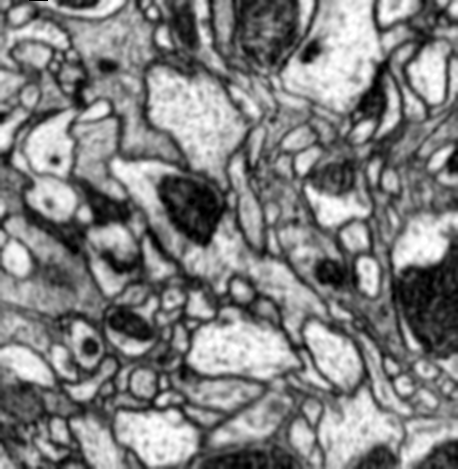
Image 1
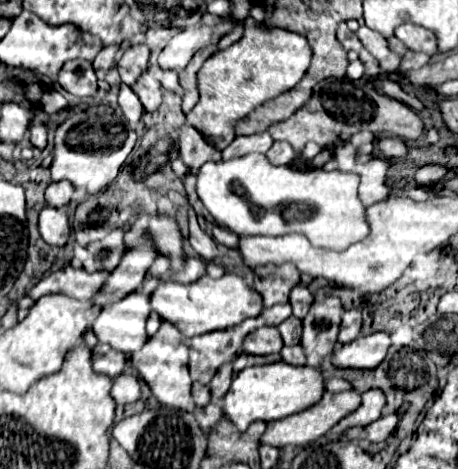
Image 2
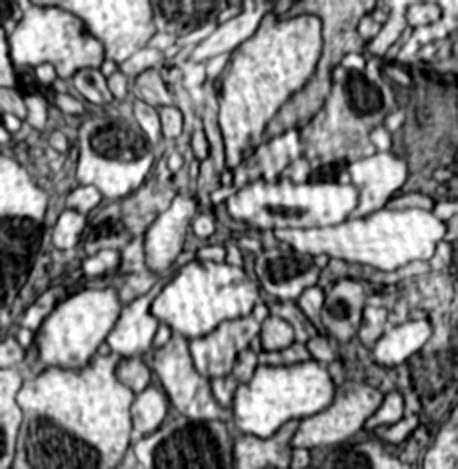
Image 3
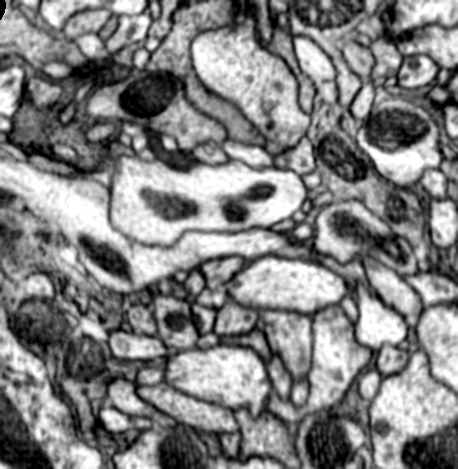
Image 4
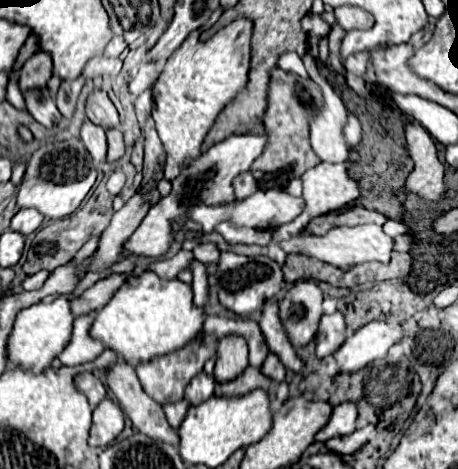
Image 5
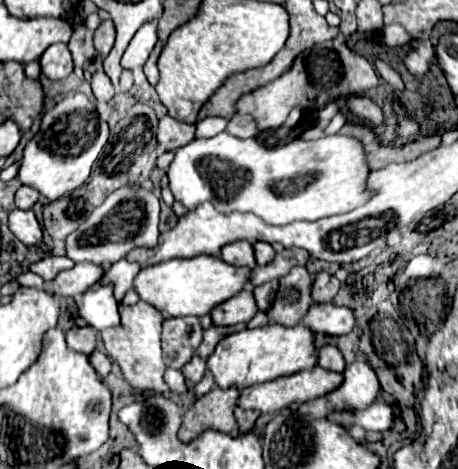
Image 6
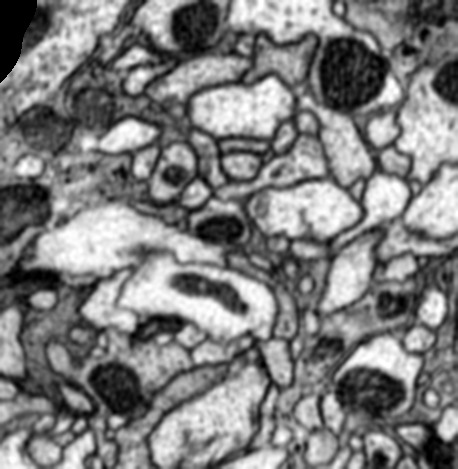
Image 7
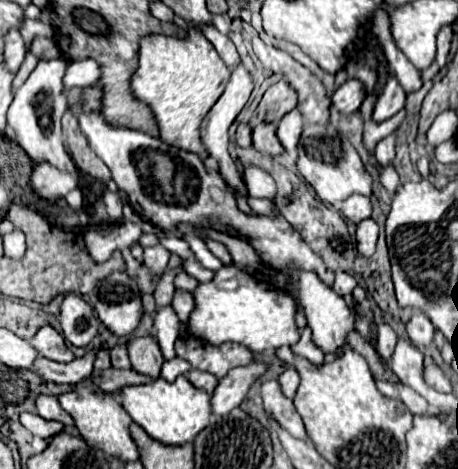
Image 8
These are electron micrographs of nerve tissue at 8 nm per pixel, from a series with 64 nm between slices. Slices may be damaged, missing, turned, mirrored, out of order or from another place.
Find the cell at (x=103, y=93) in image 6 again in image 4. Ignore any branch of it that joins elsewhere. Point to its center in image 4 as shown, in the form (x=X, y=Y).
(x=360, y=107)

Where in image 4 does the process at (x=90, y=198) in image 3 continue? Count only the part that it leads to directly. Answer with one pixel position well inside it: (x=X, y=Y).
(x=433, y=182)

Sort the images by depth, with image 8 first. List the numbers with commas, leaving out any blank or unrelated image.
8, 1, 5, 3, 7, 2, 4, 6

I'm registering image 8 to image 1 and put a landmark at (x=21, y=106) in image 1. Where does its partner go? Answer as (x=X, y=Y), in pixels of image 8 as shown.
(x=7, y=53)

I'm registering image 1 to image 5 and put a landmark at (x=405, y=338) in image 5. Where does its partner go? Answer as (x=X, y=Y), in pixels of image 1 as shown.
(x=1, y=360)

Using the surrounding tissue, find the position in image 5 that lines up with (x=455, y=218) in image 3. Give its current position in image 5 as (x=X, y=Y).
(x=412, y=232)

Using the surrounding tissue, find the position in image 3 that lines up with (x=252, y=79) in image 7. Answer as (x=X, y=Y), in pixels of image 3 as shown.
(x=285, y=424)

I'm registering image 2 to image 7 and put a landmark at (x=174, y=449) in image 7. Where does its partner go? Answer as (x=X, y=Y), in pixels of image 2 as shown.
(x=282, y=53)

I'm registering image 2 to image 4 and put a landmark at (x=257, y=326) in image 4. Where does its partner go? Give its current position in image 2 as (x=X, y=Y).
(x=240, y=348)

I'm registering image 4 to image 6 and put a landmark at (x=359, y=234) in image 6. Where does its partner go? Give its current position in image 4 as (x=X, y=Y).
(x=104, y=255)

